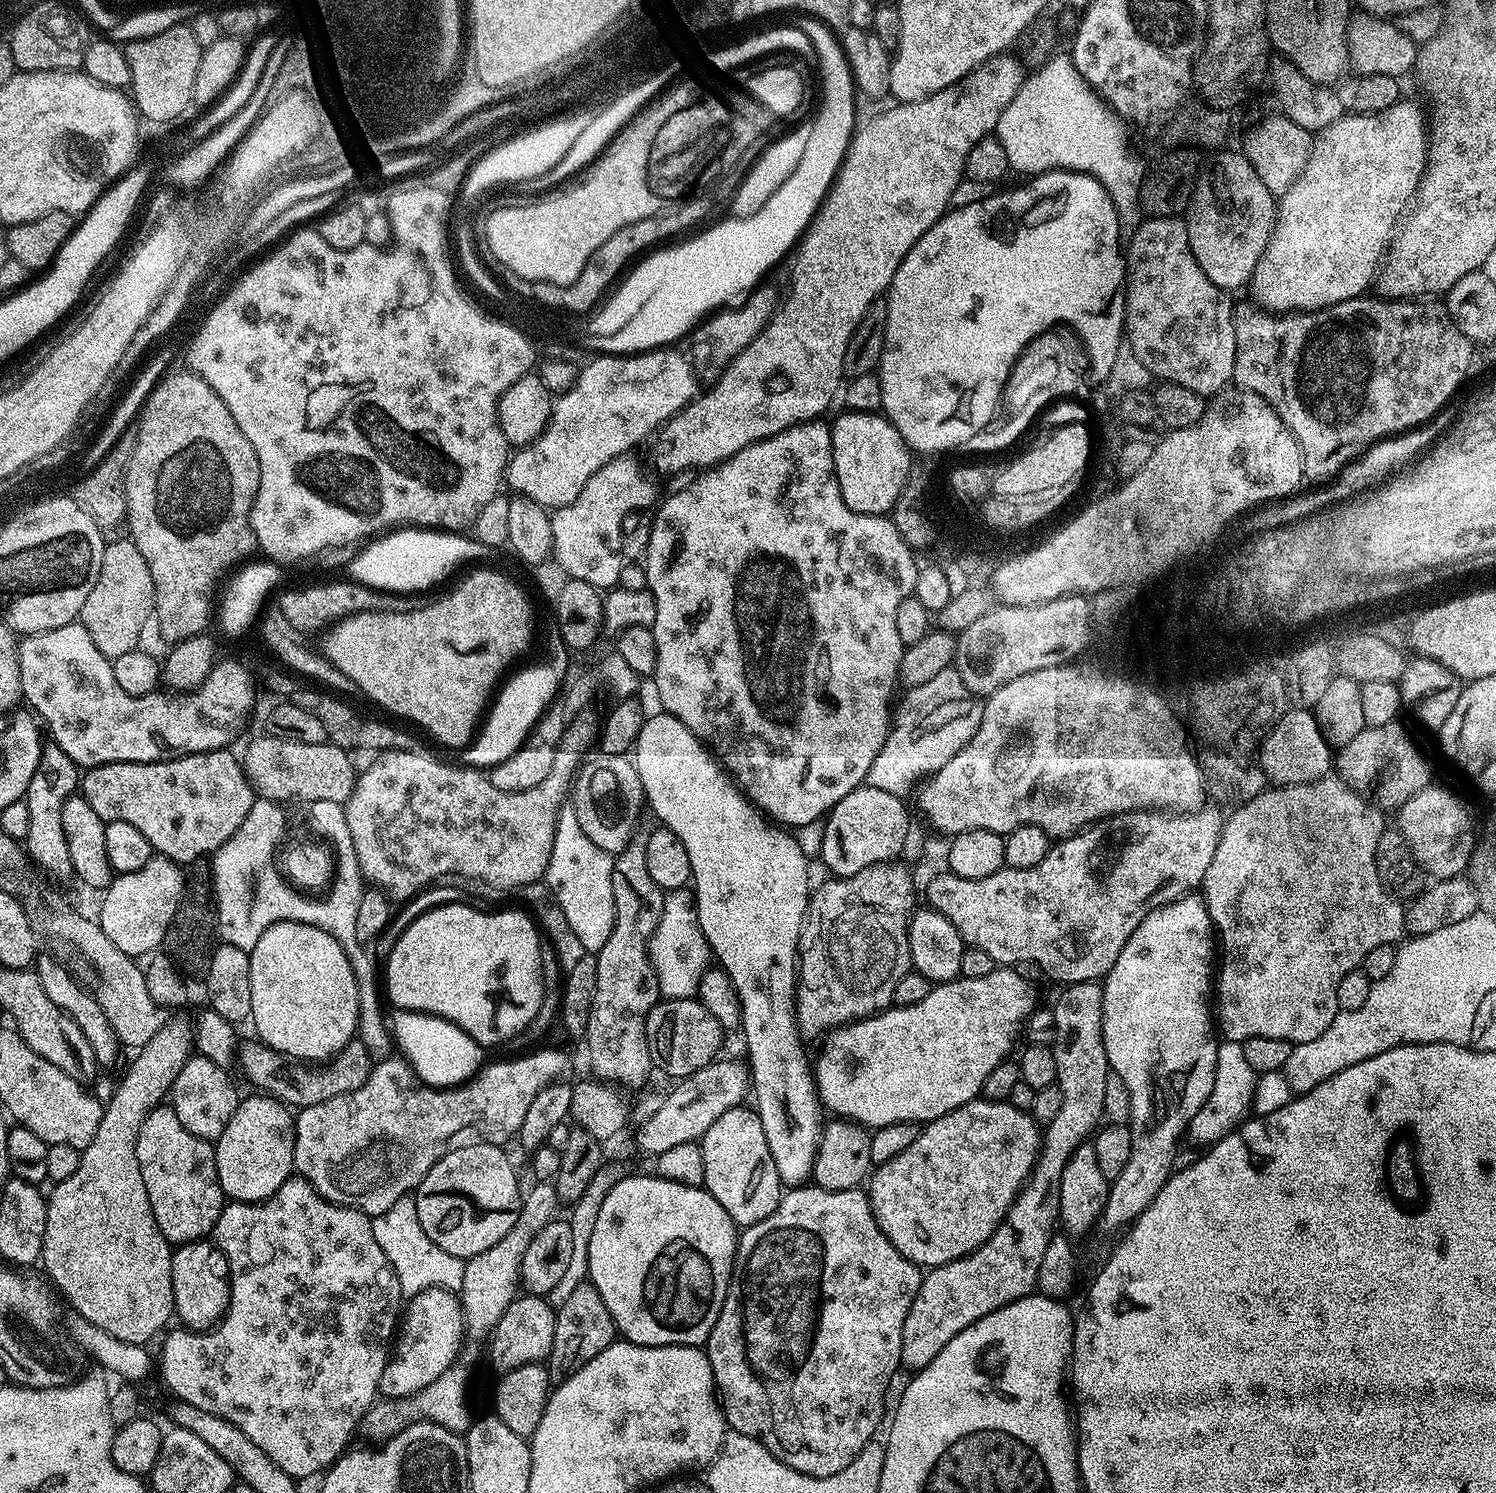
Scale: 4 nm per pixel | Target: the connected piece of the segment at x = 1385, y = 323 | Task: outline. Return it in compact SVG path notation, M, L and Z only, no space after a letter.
M1365 294L1363 296L1356 296L1352 300L1347 300L1346 302L1338 302L1334 306L1329 308L1321 308L1318 312L1305 312L1303 314L1273 314L1267 310L1257 310L1255 307L1252 308L1240 308L1237 307L1234 312L1234 319L1236 321L1236 374L1234 377L1235 383L1241 389L1249 390L1251 393L1257 394L1263 397L1265 400L1271 402L1277 409L1277 412L1284 417L1285 424L1292 432L1297 436L1297 440L1300 441L1301 448L1304 449L1304 471L1309 477L1312 476L1326 476L1324 478L1335 477L1337 472L1344 468L1352 460L1357 459L1362 455L1372 444L1378 443L1385 437L1395 436L1402 432L1407 432L1410 428L1410 424L1404 420L1408 420L1413 416L1416 419L1415 423L1417 425L1424 425L1429 423L1433 419L1431 417L1455 394L1460 388L1460 383L1468 376L1468 367L1472 364L1472 351L1474 351L1474 345L1472 341L1466 338L1466 334L1462 334L1462 330L1458 330L1458 326L1450 318L1447 307L1443 303L1432 304L1436 302L1401 302L1398 300L1393 300L1391 298L1375 298L1376 300L1371 300L1371 295Z

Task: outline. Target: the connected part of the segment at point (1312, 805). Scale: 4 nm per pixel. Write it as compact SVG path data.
M1339 778L1315 780L1309 784L1290 784L1272 786L1261 791L1259 796L1239 805L1232 817L1223 821L1214 856L1210 858L1210 870L1206 870L1202 885L1202 897L1208 905L1209 918L1212 919L1218 940L1224 943L1224 961L1218 964L1218 979L1214 984L1214 1004L1220 1007L1218 1028L1224 1031L1224 1040L1246 1041L1250 1038L1278 1038L1287 1044L1298 1045L1314 1042L1330 1022L1334 1022L1338 1011L1338 982L1346 974L1357 971L1363 965L1366 954L1374 946L1396 944L1405 939L1405 905L1382 886L1376 869L1378 838L1386 830L1384 816L1375 803L1369 802L1355 788L1348 787Z

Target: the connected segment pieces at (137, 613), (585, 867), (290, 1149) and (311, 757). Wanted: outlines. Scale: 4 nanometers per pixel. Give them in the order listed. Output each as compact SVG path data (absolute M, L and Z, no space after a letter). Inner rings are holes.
M112 538L105 543L98 582L94 582L94 590L90 590L78 617L89 631L94 646L110 661L116 660L118 654L130 654L130 650L141 647L140 635L156 611L156 591L154 578L150 578L150 566L146 566L146 558L142 558L131 538L120 539Z
M565 806L558 818L554 850L550 850L546 883L560 904L562 914L566 914L566 922L570 922L588 954L599 952L606 938L610 938L610 930L614 926L613 859L613 853L602 850L602 846L594 846L594 842L582 834L582 826L578 826L574 810Z
M267 1094L245 1095L234 1110L234 1118L226 1122L226 1130L215 1140L216 1169L218 1182L222 1186L225 1197L229 1201L242 1204L258 1204L261 1200L270 1198L286 1182L294 1172L294 1138L296 1137L296 1122L294 1112L283 1100Z
M261 734L257 740L249 742L248 749L242 755L242 767L252 784L253 793L257 797L265 796L272 800L268 802L318 800L343 806L356 785L358 775L358 768L352 765L350 757L347 751L329 742L290 742L286 738Z

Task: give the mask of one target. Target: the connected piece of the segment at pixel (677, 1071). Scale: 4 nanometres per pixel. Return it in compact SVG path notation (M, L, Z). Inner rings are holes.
M661 999L650 1010L646 1022L646 1038L650 1046L650 1058L657 1069L669 1072L675 1078L683 1078L702 1070L721 1055L720 1043L726 1036L718 1018L702 1006L699 999Z

